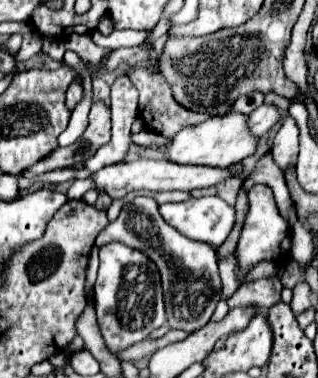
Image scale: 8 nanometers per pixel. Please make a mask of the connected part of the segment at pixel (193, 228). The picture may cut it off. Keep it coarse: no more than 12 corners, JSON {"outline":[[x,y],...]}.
{"outline":[[216,196],[160,204],[166,224],[222,246],[234,208]]}

